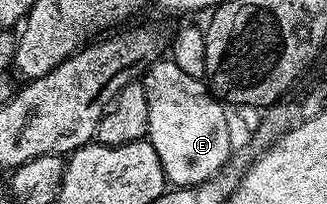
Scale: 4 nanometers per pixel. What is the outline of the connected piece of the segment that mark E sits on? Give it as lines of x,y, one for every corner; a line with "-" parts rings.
157,59
147,66
142,78
146,99
149,103
149,127
146,140
158,151
158,159
164,168
165,178
173,186
191,187
201,185
211,177
217,176
232,153
232,133
228,130
228,117
220,98
212,95
212,90
201,78
186,75
178,63
170,59

